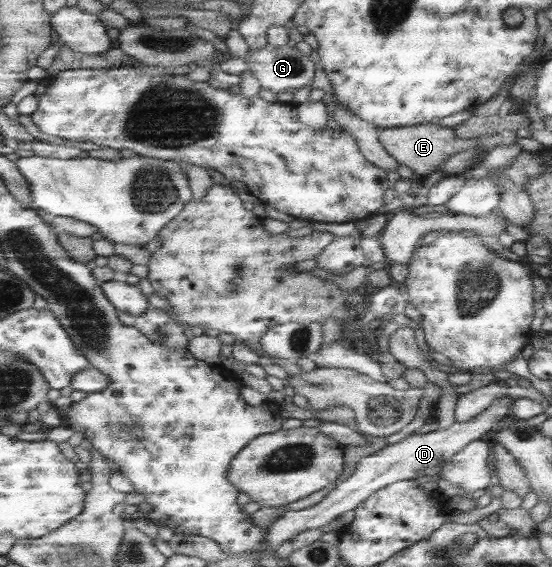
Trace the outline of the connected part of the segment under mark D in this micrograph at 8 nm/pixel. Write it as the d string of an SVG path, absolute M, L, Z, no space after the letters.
M509 396L496 397L476 417L471 418L471 421L454 422L446 429L435 428L432 432L409 435L397 443L386 445L375 455L364 457L358 463L357 469L344 482L339 483L321 503L309 509L289 511L278 518L268 528L270 532L267 533L267 543L263 543L262 551L266 549L277 551L283 543L289 542L301 533L335 523L343 513L357 510L357 507L371 498L371 495L392 483L412 481L422 475L438 475L447 459L457 455L471 441L478 440L481 435L489 431L495 422L506 417L513 401L514 399Z

